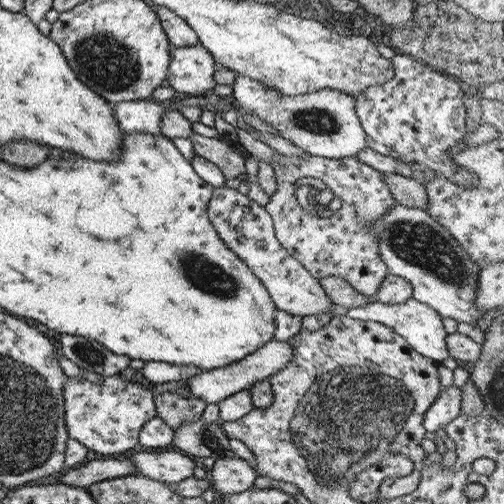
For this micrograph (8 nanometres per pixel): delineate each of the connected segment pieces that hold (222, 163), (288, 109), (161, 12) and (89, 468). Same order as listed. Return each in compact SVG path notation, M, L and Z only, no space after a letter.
M196 133L190 140L194 147L194 154L202 156L205 160L218 166L225 178L232 184L245 175L245 160L240 158L231 146L233 143L238 143L237 141L226 139L224 136L222 138L207 138Z
M236 74L232 87L241 108L270 124L278 132L278 137L292 142L308 156L354 158L367 148L365 132L356 112L355 97L344 91L324 88L296 96L283 95L242 74Z
M148 2L148 5L156 11L156 15L160 17L160 22L169 41L176 46L176 48L188 48L199 44L199 36L195 30L172 10L168 10L166 6L158 6L154 2Z
M127 455L111 457L109 459L95 459L76 469L70 469L55 483L88 487L96 482L134 475L134 463Z

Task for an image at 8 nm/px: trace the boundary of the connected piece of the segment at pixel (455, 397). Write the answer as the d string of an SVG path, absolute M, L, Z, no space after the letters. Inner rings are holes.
M452 385L442 388L432 406L423 418L425 432L436 433L444 429L452 420L461 414L462 390Z

